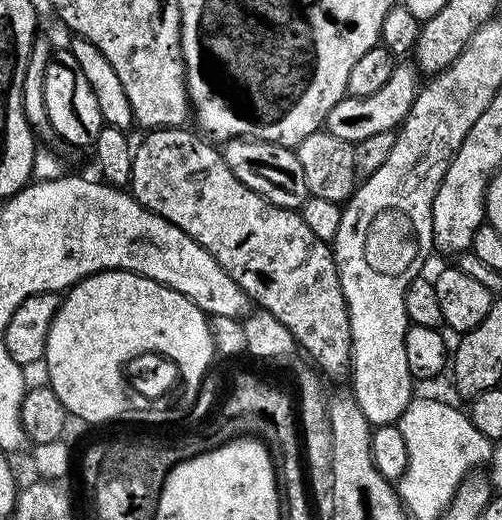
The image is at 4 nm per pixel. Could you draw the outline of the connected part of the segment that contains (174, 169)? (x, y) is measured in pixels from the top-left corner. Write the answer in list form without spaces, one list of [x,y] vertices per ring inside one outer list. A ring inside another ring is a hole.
[[[185,127],[154,129],[146,132],[141,142],[136,142],[132,150],[133,198],[155,215],[175,223],[175,227],[191,235],[199,247],[211,251],[219,267],[223,267],[223,271],[227,271],[227,275],[239,283],[250,302],[257,304],[258,301],[261,304],[258,306],[264,312],[275,315],[275,319],[279,319],[279,323],[291,331],[294,342],[309,352],[310,359],[326,378],[341,377],[344,373],[346,376],[351,369],[351,327],[330,242],[317,238],[307,227],[300,212],[272,205],[251,191],[251,187],[239,183],[239,179],[231,175],[231,167],[227,167],[220,148],[204,136],[196,132],[188,133],[187,130]]]

